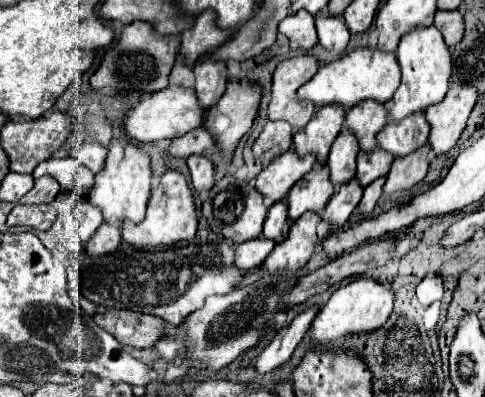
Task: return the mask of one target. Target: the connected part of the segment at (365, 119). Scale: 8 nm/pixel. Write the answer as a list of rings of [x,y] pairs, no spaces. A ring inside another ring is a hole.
[[[368,98],[366,102],[358,102],[346,114],[344,126],[352,128],[360,140],[360,150],[376,150],[376,134],[388,122],[388,106],[382,102],[374,102]]]

